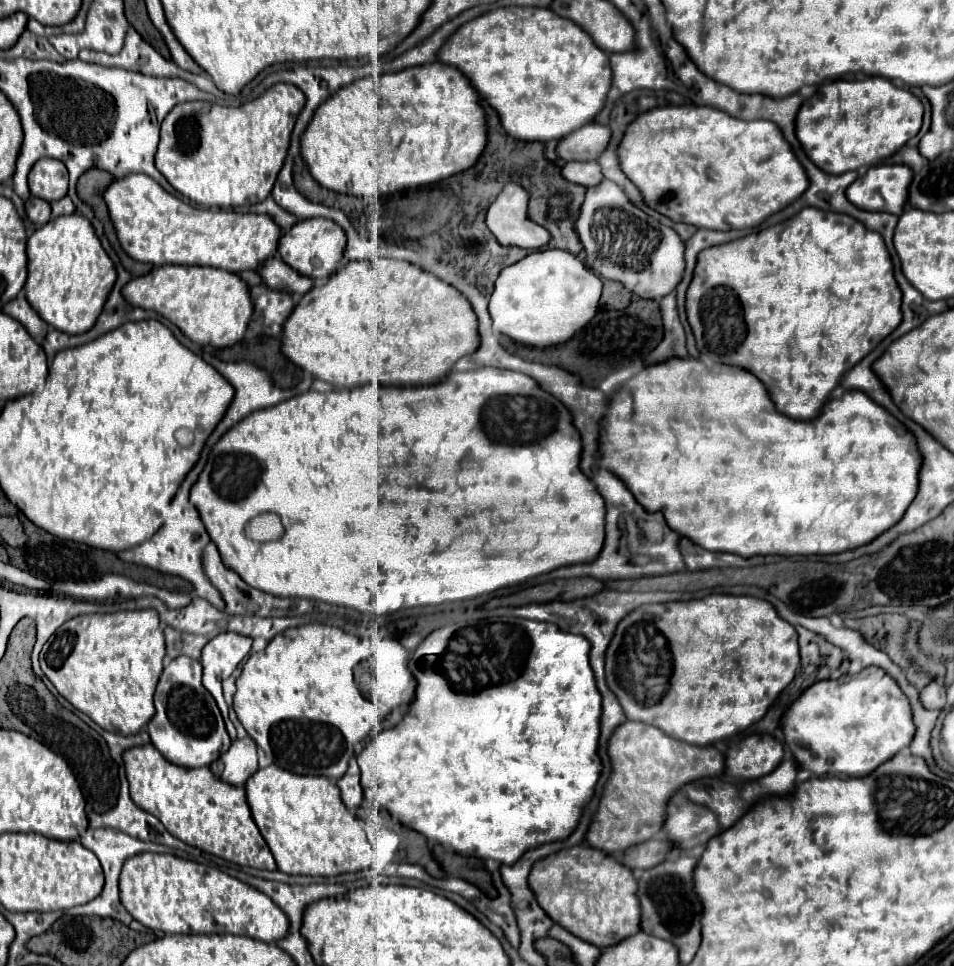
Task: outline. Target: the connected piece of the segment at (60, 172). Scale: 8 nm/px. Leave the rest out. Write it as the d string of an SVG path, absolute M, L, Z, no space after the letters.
M39 159L29 173L31 195L45 201L59 201L67 195L69 173L67 167L57 159Z

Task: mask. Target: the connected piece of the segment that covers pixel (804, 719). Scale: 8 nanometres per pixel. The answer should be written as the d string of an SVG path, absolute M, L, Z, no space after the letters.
M867 667L857 675L811 685L789 707L781 723L797 765L817 775L869 775L907 747L915 731L909 699L897 687L897 681L879 667Z

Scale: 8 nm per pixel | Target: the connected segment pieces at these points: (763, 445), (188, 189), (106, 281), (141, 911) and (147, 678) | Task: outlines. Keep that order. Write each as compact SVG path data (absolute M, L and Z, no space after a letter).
M669 359L665 363L645 367L641 373L637 373L627 383L623 383L613 393L609 411L601 419L601 425L603 425L599 439L601 463L607 469L611 469L619 479L623 479L623 483L633 493L633 497L647 511L651 513L661 511L673 531L689 537L707 551L725 551L741 557L753 557L753 555L807 557L807 555L843 553L853 547L871 543L877 535L897 525L901 521L901 515L905 515L909 503L913 501L913 495L917 495L917 471L921 469L921 453L917 451L917 441L913 439L913 435L909 435L909 429L903 423L897 423L897 419L889 415L889 411L873 403L873 399L869 395L863 395L863 391L845 391L843 397L827 401L821 415L813 421L793 421L781 415L773 407L773 401L765 391L765 385L755 375L751 375L741 367L729 367L729 365L705 367L705 363L697 359Z
M277 83L267 89L259 99L245 103L243 107L223 107L209 101L191 101L173 107L161 125L161 141L155 155L157 169L165 179L191 201L205 207L239 207L265 201L277 175L285 163L285 155L291 143L291 131L297 115L305 107L305 95L295 85Z
M79 213L51 219L27 239L29 277L25 293L39 317L51 327L77 335L89 331L101 315L101 303L117 281L117 271L105 253L89 219Z
M141 853L125 861L121 879L121 903L145 927L163 933L231 933L265 943L277 943L289 931L287 915L259 889L201 863L175 855Z
M155 609L117 611L117 613L105 613L103 619L101 617L95 619L95 615L79 615L77 627L73 627L73 651L69 651L69 659L65 659L61 667L53 667L53 663L49 663L49 647L43 647L41 669L45 677L55 685L55 689L75 709L91 717L99 727L111 733L135 735L153 717L155 711L153 693L163 671L163 657L165 657L165 635L157 611Z

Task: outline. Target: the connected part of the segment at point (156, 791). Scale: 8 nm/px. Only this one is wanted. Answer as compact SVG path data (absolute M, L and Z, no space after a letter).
M153 745L133 747L123 753L131 799L135 805L155 815L177 839L205 853L217 855L237 865L275 871L275 859L261 837L247 803L243 787L221 781L209 767L187 769L169 763Z

